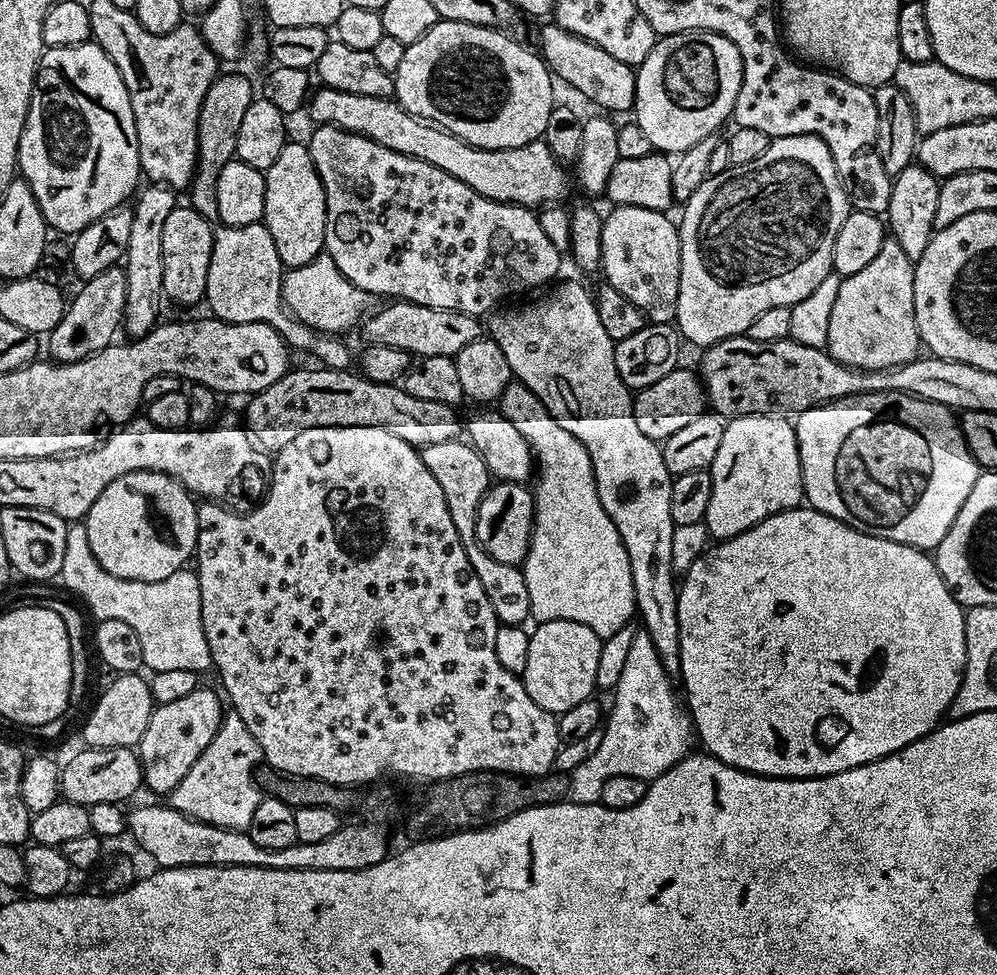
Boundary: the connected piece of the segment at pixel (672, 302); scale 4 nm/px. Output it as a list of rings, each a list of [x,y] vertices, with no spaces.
[[[616,206],[611,209],[613,212],[609,216],[603,217],[604,225],[602,226],[602,258],[600,259],[600,267],[602,269],[603,279],[613,288],[618,290],[618,294],[622,294],[625,298],[630,298],[630,302],[634,302],[634,306],[638,306],[638,310],[642,310],[645,317],[654,324],[672,324],[676,318],[676,307],[678,306],[678,286],[680,285],[680,230],[675,223],[672,224],[667,219],[665,213],[655,212],[654,210],[646,210],[642,206]]]

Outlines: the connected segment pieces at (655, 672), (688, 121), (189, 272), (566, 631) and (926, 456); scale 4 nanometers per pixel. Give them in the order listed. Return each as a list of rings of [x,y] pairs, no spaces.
[[[637,631],[626,657],[622,678],[618,678],[618,686],[614,690],[616,701],[612,704],[612,713],[609,716],[607,713],[606,723],[602,728],[602,742],[598,745],[598,750],[594,750],[594,754],[590,754],[590,758],[586,758],[586,762],[582,762],[582,766],[575,768],[568,776],[568,795],[571,803],[599,804],[606,778],[629,776],[651,782],[689,755],[691,748],[688,747],[691,746],[692,740],[694,744],[694,728],[689,717],[682,711],[681,701],[680,704],[676,701],[672,680],[673,677],[662,666],[662,658],[658,658],[658,650],[654,650],[654,642],[650,640],[647,632]]]
[[[675,32],[660,36],[654,50],[636,68],[634,123],[642,126],[653,149],[661,154],[690,150],[694,142],[719,133],[732,115],[742,86],[738,46],[717,32]]]
[[[178,206],[174,210],[170,210],[170,214],[166,218],[166,227],[162,229],[162,286],[167,299],[172,299],[176,304],[196,304],[198,302],[200,304],[205,299],[213,231],[213,225],[191,206]]]
[[[545,620],[537,623],[530,632],[530,654],[526,658],[526,670],[522,679],[526,694],[542,706],[542,710],[559,714],[578,706],[578,702],[593,699],[597,691],[598,654],[602,638],[582,626],[582,622],[569,620]]]
[[[863,392],[861,396],[849,396],[846,400],[837,400],[831,404],[822,404],[818,408],[807,408],[795,417],[796,441],[800,451],[800,465],[804,479],[804,500],[811,507],[817,508],[835,520],[841,520],[859,532],[869,532],[872,536],[886,538],[890,542],[908,544],[921,550],[935,550],[946,538],[954,518],[958,518],[958,510],[962,510],[962,502],[970,498],[970,490],[974,490],[974,482],[981,474],[981,467],[964,441],[964,435],[958,423],[955,411],[938,402],[926,402],[922,398],[907,396],[901,392]]]

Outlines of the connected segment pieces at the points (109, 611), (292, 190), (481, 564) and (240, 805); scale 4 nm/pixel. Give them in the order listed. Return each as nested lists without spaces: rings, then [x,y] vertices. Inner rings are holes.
[[[72,522],[68,524],[66,555],[62,557],[59,579],[84,599],[83,607],[89,613],[92,611],[97,621],[118,618],[118,622],[126,622],[136,631],[142,642],[145,669],[152,672],[190,670],[203,674],[212,668],[210,646],[202,626],[202,594],[195,571],[181,570],[158,582],[114,578],[114,574],[102,570],[98,558],[94,558],[87,527]]]
[[[285,144],[282,154],[264,173],[266,210],[262,223],[274,238],[275,249],[285,269],[306,266],[325,251],[326,194],[308,144]]]
[[[463,439],[450,442],[438,442],[436,446],[419,449],[422,462],[426,462],[426,470],[434,474],[438,486],[442,486],[442,494],[446,494],[446,506],[450,510],[450,518],[454,518],[454,530],[458,530],[458,538],[466,550],[466,558],[470,558],[470,566],[474,566],[474,574],[478,574],[478,582],[482,582],[482,590],[486,590],[486,598],[490,598],[490,606],[494,606],[494,614],[500,624],[523,625],[532,615],[530,606],[530,590],[526,586],[523,571],[517,565],[506,562],[494,562],[476,537],[478,522],[478,506],[490,487],[490,473],[486,462],[471,443]]]
[[[225,711],[224,722],[218,734],[214,734],[214,742],[202,750],[202,758],[190,766],[190,774],[174,786],[170,807],[207,824],[239,832],[247,830],[250,818],[254,818],[254,810],[258,810],[258,802],[262,799],[255,774],[261,760],[260,747],[254,734],[246,730],[246,722],[242,722],[236,712]]]

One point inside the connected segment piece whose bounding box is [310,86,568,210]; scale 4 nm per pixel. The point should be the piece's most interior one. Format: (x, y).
(531, 175)

